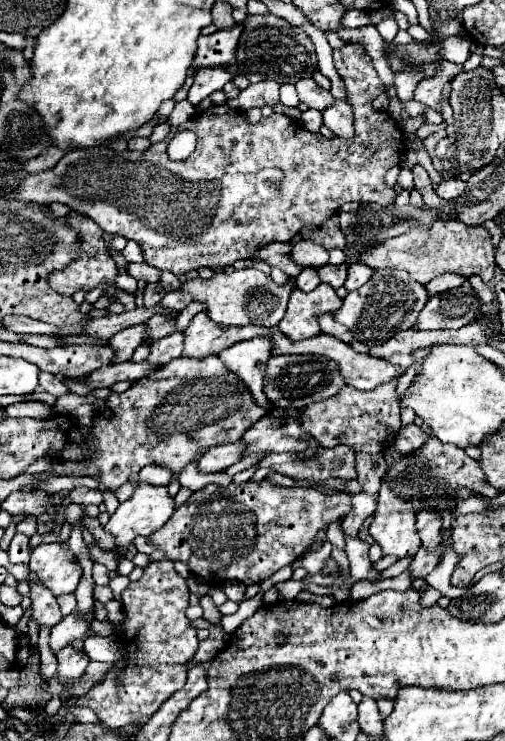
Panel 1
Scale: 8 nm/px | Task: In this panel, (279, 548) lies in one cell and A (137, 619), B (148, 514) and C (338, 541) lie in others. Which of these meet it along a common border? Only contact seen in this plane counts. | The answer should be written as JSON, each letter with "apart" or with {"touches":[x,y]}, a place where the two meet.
{"A":{"touches":[163,559]},"B":{"touches":[154,531]},"C":{"touches":[332,524]}}

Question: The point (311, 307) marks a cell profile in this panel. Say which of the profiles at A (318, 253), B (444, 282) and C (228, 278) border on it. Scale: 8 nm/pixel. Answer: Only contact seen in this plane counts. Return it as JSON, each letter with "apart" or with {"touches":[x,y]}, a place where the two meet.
{"A":"apart","B":"apart","C":{"touches":[286,306]}}

